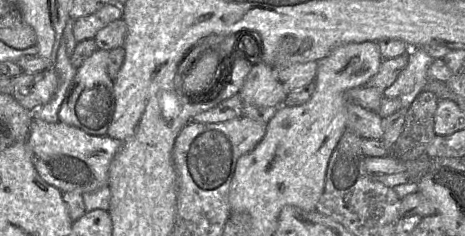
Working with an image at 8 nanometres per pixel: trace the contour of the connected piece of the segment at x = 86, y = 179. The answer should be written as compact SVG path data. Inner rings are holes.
M32 120L27 143L31 159L43 180L61 192L89 193L107 186L110 165L121 144L109 136L90 135L61 121Z

